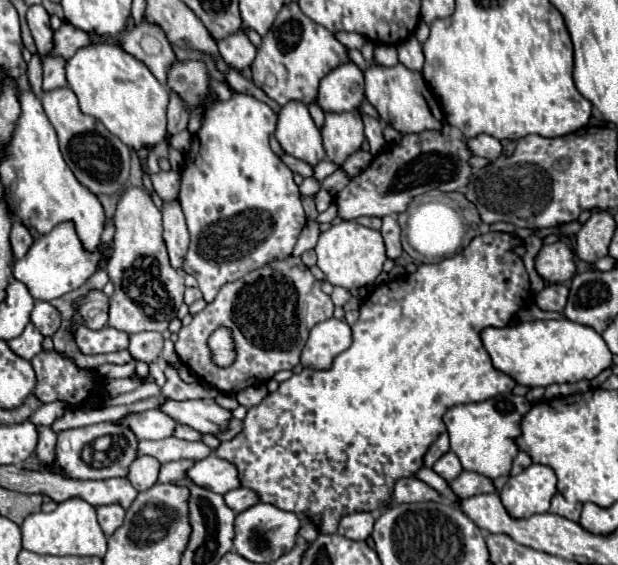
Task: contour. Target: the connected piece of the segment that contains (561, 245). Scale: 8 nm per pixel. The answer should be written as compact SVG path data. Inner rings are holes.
M558 240L556 244L542 246L536 256L536 272L552 284L572 280L572 276L576 274L574 252L562 240Z

